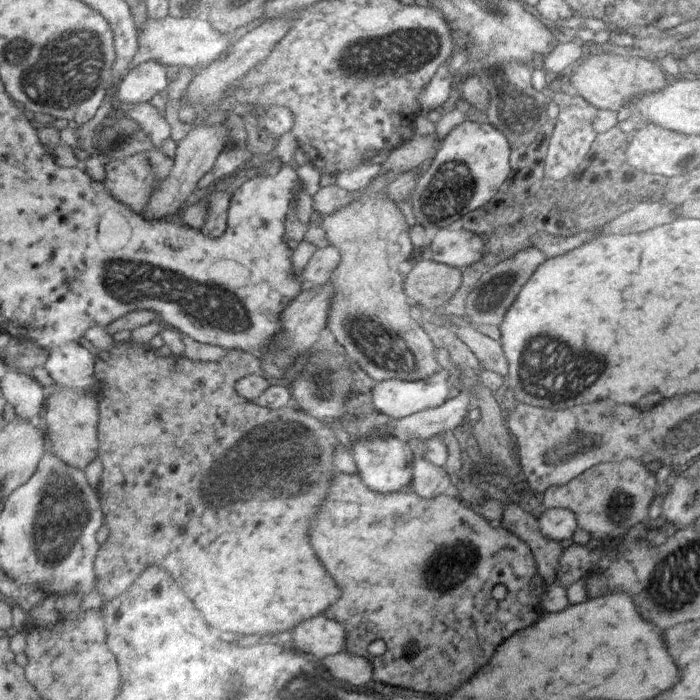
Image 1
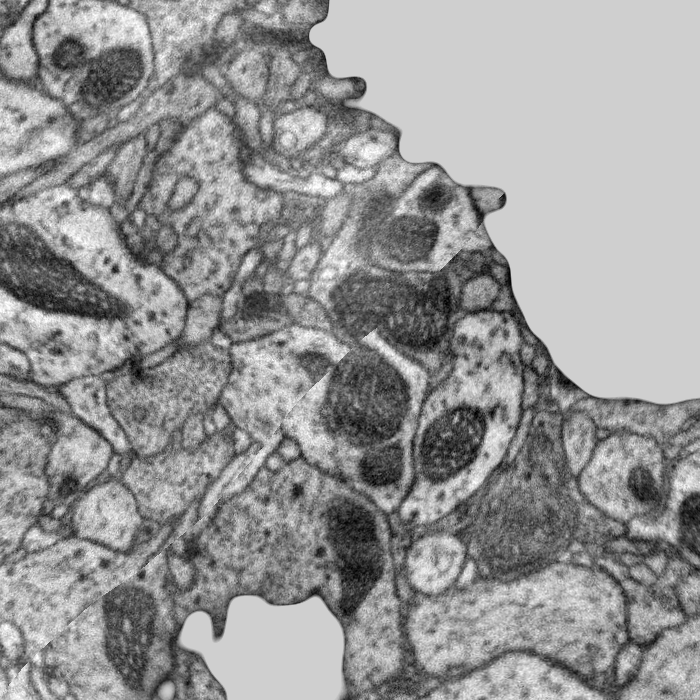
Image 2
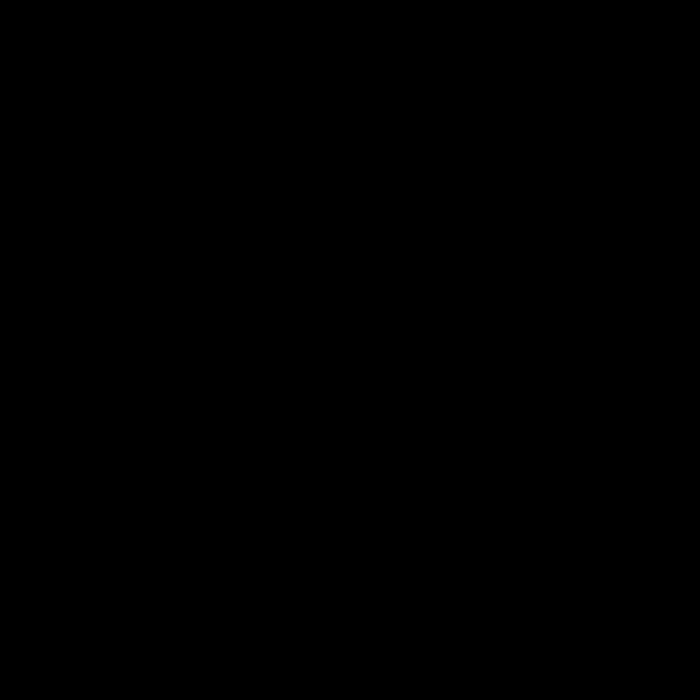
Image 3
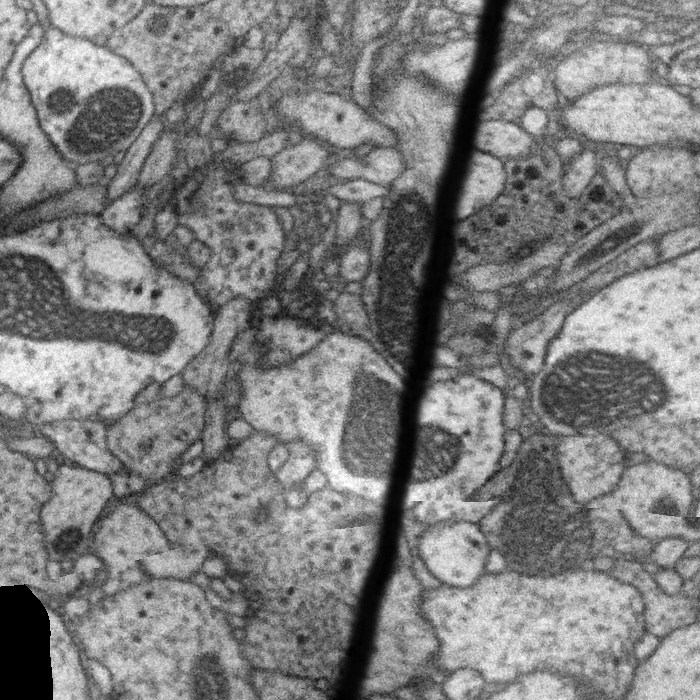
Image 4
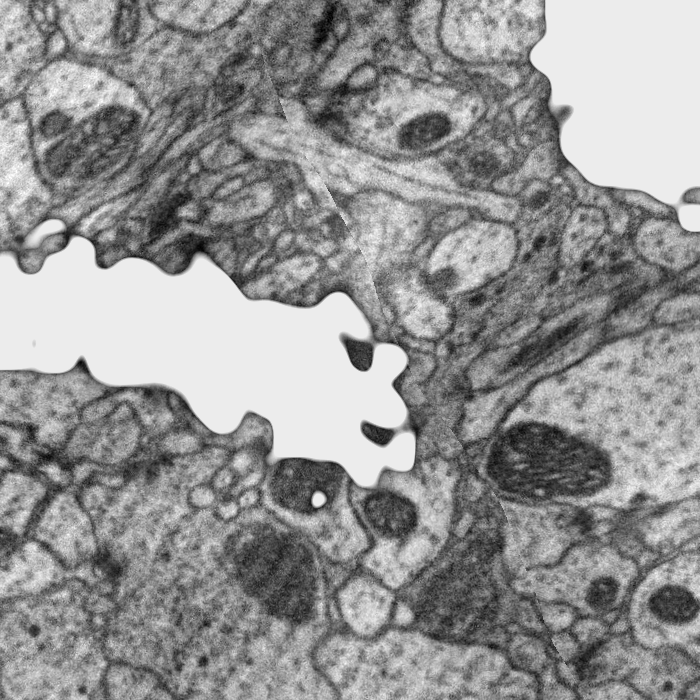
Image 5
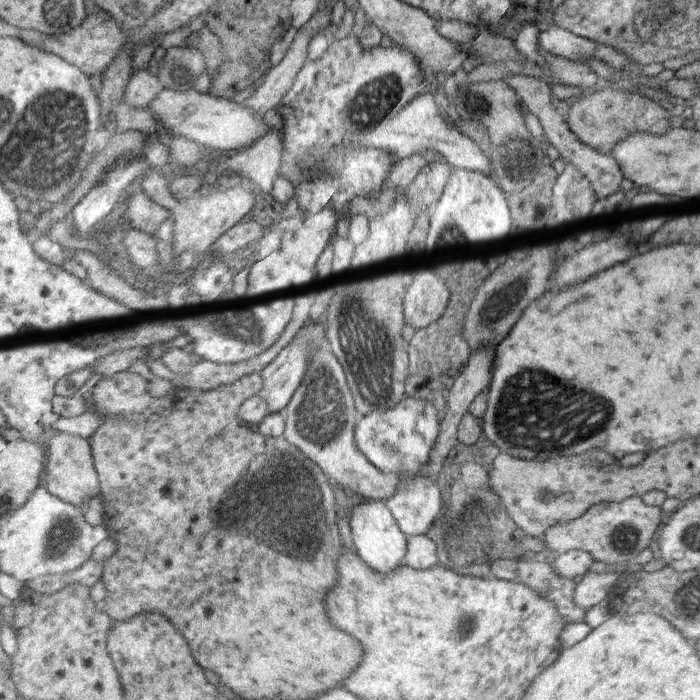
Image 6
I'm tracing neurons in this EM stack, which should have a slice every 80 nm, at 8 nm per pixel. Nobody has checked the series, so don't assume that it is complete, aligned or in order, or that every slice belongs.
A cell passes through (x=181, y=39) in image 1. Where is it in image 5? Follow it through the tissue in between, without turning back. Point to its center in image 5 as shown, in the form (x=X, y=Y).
(x=330, y=164)

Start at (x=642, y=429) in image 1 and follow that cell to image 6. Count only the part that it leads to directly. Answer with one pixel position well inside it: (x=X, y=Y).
(x=541, y=493)

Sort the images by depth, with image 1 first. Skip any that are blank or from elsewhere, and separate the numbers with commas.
1, 6, 5, 4, 2

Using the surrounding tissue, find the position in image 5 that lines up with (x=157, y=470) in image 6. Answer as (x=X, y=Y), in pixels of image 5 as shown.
(x=145, y=523)

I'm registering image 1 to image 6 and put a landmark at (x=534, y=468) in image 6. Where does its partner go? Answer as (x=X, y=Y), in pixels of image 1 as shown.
(x=550, y=411)

